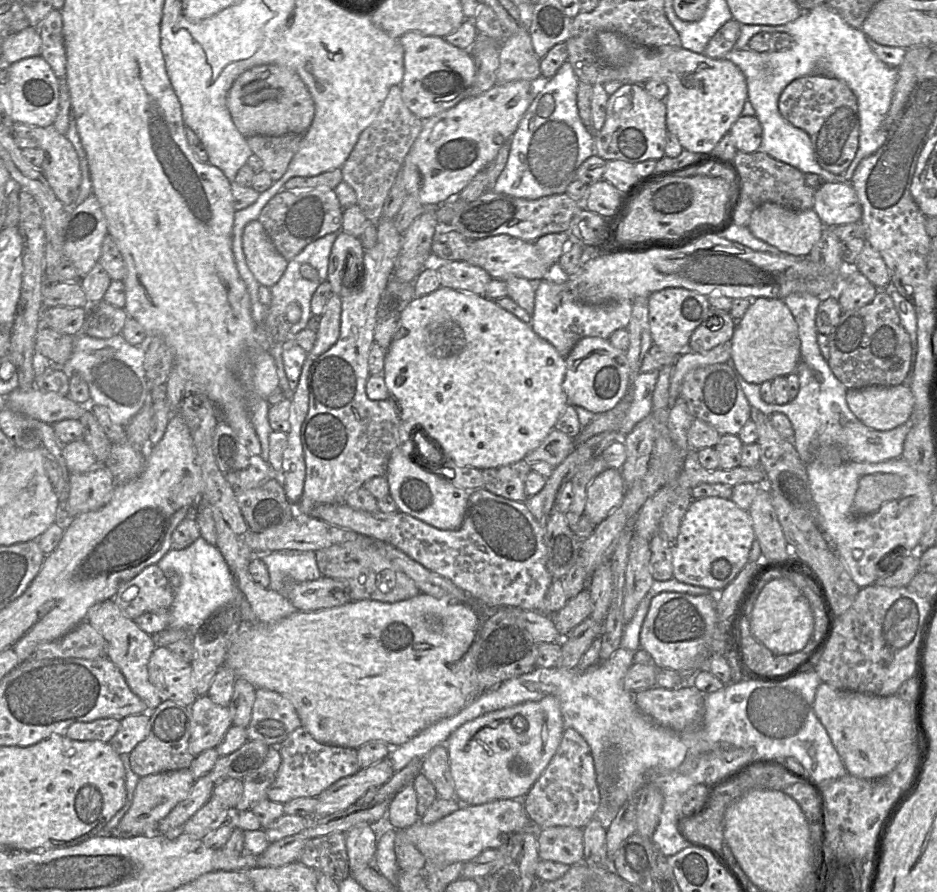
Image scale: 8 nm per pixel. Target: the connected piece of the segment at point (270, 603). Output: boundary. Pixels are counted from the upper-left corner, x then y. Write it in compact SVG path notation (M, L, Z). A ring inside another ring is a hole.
M248 568L236 571L234 577L240 591L251 606L258 623L272 624L296 611L284 594L255 583Z

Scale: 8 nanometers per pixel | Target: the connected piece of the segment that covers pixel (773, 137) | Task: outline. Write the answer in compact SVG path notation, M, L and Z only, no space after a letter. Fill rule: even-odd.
M827 4L803 11L798 19L784 25L741 24L740 35L733 50L726 53L723 58L738 66L746 78L747 100L756 111L756 117L763 130L758 151L768 154L773 159L786 163L804 174L819 175L825 182L850 182L860 162L873 155L886 142L888 131L885 129L885 119L892 103L898 70L881 61L869 46L863 31L849 26ZM759 32L785 32L793 38L792 46L784 51L756 52L749 49L749 40ZM810 75L842 80L857 98L860 119L859 148L844 175L835 175L821 168L815 159L810 136L786 121L779 112L778 102L784 89L793 80Z

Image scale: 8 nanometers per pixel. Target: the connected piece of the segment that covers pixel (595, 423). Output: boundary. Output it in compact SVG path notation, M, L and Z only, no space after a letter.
M658 370L640 372L626 397L613 409L596 413L596 418L582 427L579 435L573 439L575 446L605 431L618 432L620 439L630 433L652 411L652 396L658 375Z

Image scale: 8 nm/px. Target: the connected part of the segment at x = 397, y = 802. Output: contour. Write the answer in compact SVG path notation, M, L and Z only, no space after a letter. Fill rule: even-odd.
M412 783L404 786L392 799L388 820L396 830L404 830L420 820L417 813L417 794Z

